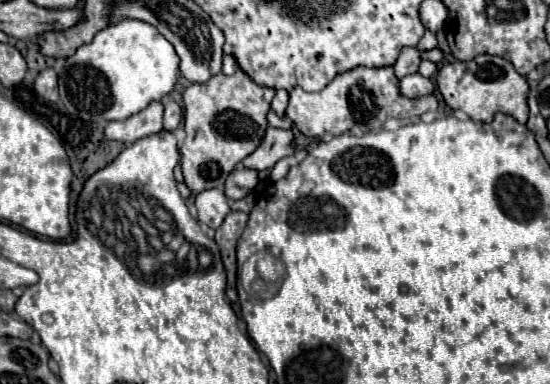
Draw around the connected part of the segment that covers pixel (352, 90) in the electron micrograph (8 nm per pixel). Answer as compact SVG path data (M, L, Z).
M354 68L338 74L320 92L304 92L300 86L294 86L286 116L304 136L314 138L322 138L326 132L342 134L354 126L362 128L364 132L376 132L382 128L386 118L400 118L400 114L396 114L398 98L400 88L392 68Z

